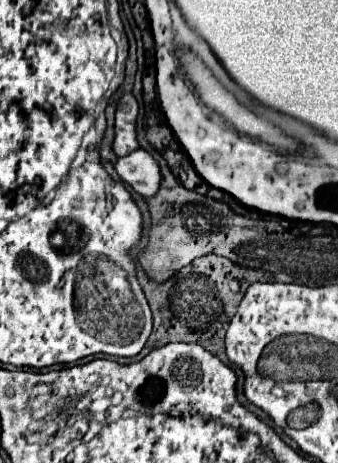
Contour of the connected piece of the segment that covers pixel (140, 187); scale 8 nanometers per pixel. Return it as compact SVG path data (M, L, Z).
M143 148L115 162L115 170L135 192L151 198L161 188L161 170L157 160Z

